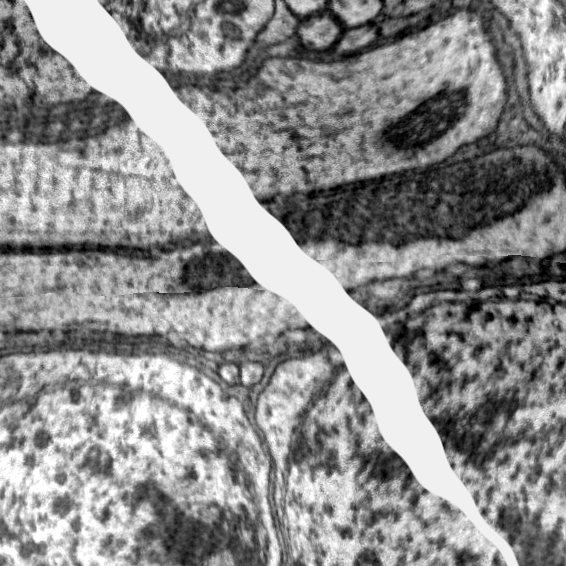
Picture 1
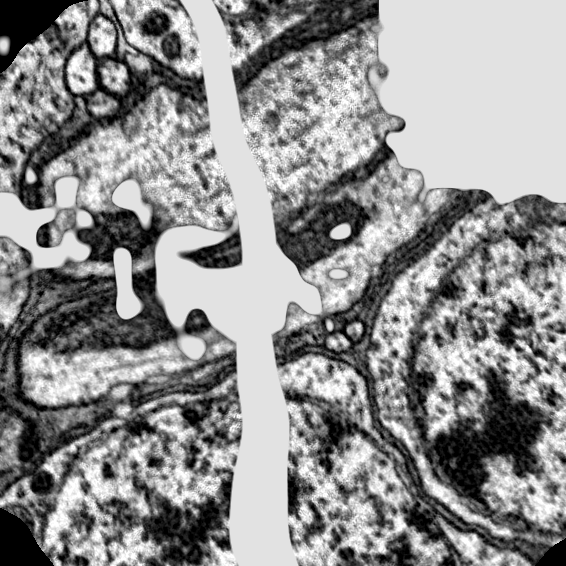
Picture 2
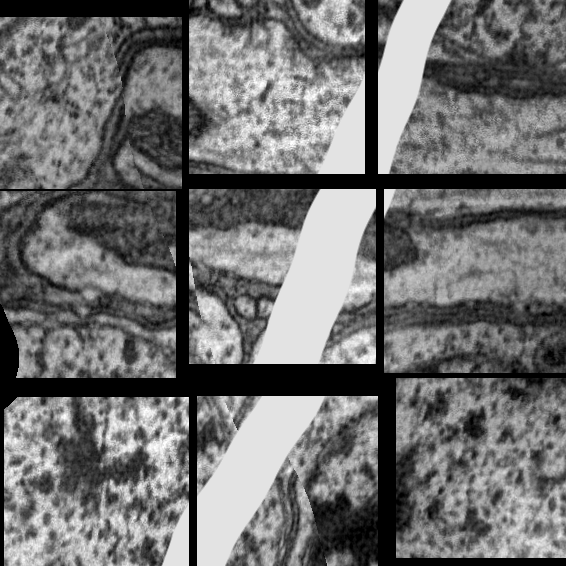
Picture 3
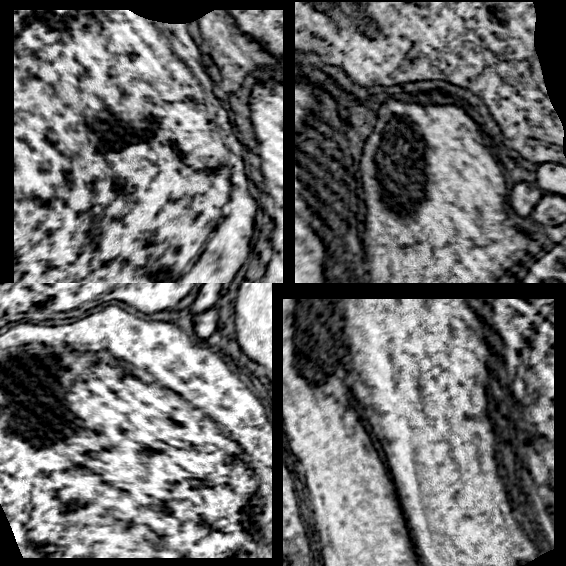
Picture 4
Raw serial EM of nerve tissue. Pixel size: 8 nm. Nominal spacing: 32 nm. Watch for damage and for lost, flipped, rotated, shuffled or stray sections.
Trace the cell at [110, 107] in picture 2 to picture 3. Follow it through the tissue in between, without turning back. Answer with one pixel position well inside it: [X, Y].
[221, 2]

